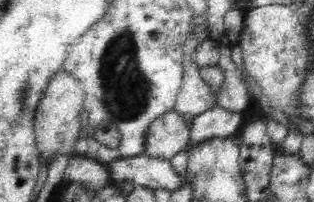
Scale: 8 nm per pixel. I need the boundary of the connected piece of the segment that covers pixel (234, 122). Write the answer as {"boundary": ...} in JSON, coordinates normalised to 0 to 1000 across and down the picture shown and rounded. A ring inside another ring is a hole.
{"boundary":[[[682,520],[650,559],[615,579],[599,713],[618,728],[675,683],[713,688],[755,673],[780,604],[777,574],[780,564],[745,559]]]}

